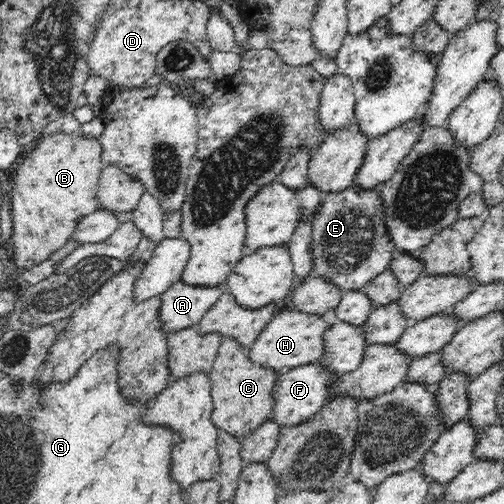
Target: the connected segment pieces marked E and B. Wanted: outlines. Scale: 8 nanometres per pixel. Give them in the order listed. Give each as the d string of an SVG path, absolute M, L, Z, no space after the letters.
M354 184L340 192L325 193L316 218L310 223L314 253L312 274L324 276L345 291L362 289L390 267L397 246L388 235L386 205L377 187Z
M62 132L44 138L32 149L28 157L17 166L12 190L9 191L9 215L12 221L10 245L12 255L8 264L19 270L32 270L34 266L48 260L54 252L64 248L72 239L76 226L85 216L100 208L97 200L97 188L104 164L101 162L101 148L97 139L86 139L66 135Z

